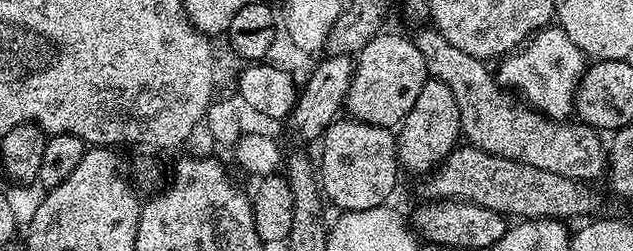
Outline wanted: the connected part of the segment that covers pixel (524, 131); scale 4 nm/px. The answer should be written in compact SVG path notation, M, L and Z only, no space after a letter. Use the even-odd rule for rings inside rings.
M428 31L416 43L425 55L430 77L445 82L451 94L455 94L461 131L472 147L490 152L492 156L539 166L539 170L551 170L551 174L563 174L563 178L572 180L594 182L606 175L607 144L604 139L600 140L598 129L580 122L574 123L572 128L572 123L552 120L532 106L511 100L510 93L497 83L486 61L471 58L463 54L463 50L455 50L455 46L451 46L440 32Z

